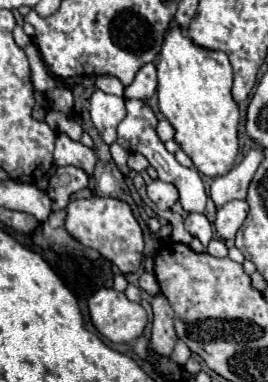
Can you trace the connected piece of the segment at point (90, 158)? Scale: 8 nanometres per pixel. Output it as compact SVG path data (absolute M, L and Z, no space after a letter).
M58 133L58 137L56 137L54 161L56 161L56 165L74 165L74 167L80 167L88 175L92 175L94 167L96 167L94 151L84 147L80 141L72 141L64 133Z

